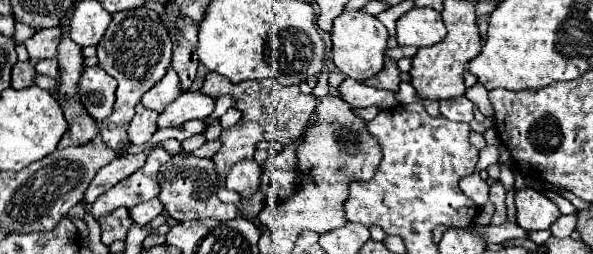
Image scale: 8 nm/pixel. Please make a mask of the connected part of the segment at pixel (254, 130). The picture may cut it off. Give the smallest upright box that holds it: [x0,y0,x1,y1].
[199,71,315,179]

